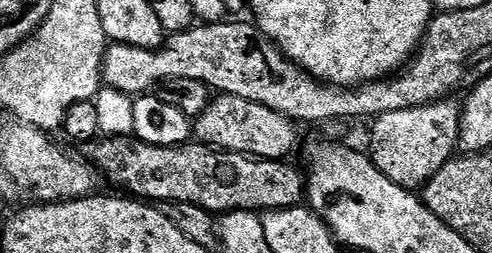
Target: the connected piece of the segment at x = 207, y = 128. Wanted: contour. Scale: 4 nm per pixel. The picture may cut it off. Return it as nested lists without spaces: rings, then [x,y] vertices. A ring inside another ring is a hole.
[[[217,94],[208,104],[206,109],[194,121],[194,135],[207,147],[214,147],[217,151],[233,151],[243,155],[253,155],[256,159],[282,159],[287,160],[288,155],[296,147],[297,124],[270,109],[266,105],[258,105],[254,101],[246,101],[246,97],[234,97],[233,95]]]

